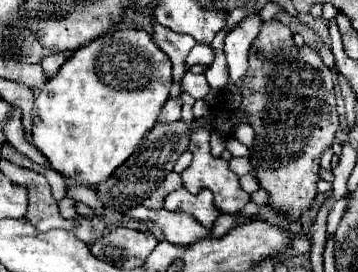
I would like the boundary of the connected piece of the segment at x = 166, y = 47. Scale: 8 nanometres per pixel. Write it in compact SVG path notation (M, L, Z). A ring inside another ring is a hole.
M154 17L150 19L154 31L152 31L152 41L170 57L172 61L172 69L174 69L174 79L182 79L186 69L184 69L184 59L190 53L190 49L194 45L198 45L198 41L190 35L180 35L174 33L172 29L166 29L164 25L158 25L158 21L154 21Z

